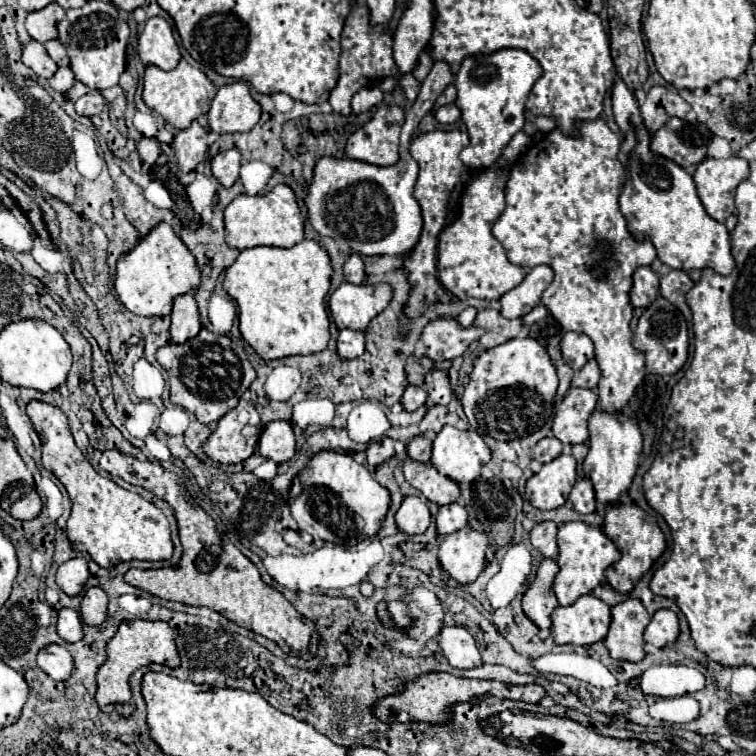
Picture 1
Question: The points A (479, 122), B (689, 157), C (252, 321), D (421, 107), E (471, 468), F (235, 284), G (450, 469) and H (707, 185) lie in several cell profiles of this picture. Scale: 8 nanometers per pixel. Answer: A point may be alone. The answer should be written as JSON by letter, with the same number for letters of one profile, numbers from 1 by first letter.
{"A":1,"B":2,"C":3,"D":4,"E":5,"F":3,"G":5,"H":6}

